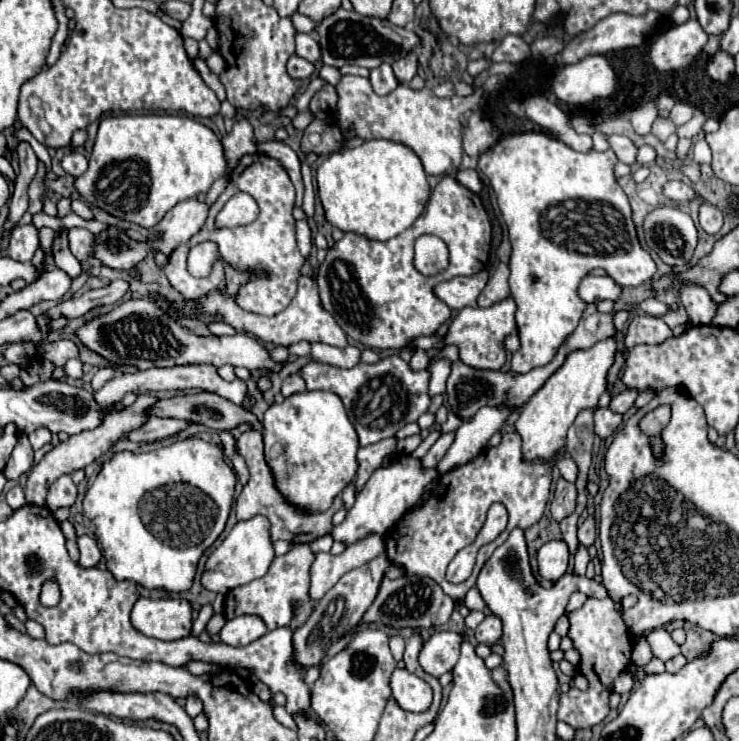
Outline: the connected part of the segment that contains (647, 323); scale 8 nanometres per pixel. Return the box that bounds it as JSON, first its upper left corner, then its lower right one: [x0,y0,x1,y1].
[624,315,672,351]

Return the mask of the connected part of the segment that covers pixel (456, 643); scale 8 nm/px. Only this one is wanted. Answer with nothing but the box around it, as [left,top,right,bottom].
[420,631,460,677]

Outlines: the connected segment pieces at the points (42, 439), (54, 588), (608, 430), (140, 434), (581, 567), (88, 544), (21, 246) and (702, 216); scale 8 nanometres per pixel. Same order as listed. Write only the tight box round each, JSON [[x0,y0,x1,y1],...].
[[28,429,52,451],[40,580,61,607],[594,407,622,439],[126,417,188,443],[574,545,590,575],[76,535,102,567],[8,225,38,261],[698,201,722,235]]

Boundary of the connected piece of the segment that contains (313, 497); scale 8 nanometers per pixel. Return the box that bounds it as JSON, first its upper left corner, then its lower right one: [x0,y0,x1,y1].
[262,393,358,513]

